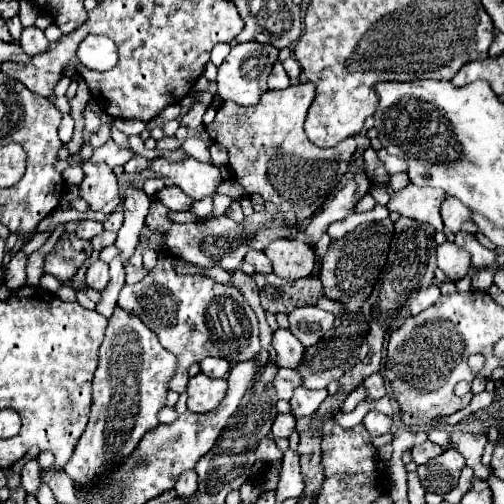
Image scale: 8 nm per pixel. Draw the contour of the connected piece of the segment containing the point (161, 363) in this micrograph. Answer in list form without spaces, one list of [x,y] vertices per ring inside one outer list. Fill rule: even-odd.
[[[116,306],[108,320],[106,338],[100,346],[100,362],[92,384],[94,404],[90,408],[90,422],[76,444],[74,456],[64,466],[64,472],[74,480],[80,494],[88,492],[100,474],[106,474],[116,464],[122,464],[124,458],[136,450],[136,444],[146,432],[160,426],[158,412],[166,406],[166,382],[174,368],[176,358],[160,346],[158,336],[146,328],[138,316],[132,316]]]

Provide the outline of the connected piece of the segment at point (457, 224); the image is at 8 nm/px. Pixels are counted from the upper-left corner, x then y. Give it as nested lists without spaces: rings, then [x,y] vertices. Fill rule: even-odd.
[[[446,198],[442,204],[442,220],[444,220],[444,226],[456,234],[460,232],[464,222],[472,220],[472,212],[460,200]]]

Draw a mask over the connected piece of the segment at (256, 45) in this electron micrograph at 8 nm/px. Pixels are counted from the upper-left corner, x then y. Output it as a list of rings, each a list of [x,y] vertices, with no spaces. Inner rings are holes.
[[[246,42],[236,44],[226,60],[218,68],[218,94],[222,100],[232,100],[240,106],[256,106],[260,96],[268,90],[266,78],[272,72],[272,66],[278,60],[278,48],[272,44],[260,44],[260,42]]]

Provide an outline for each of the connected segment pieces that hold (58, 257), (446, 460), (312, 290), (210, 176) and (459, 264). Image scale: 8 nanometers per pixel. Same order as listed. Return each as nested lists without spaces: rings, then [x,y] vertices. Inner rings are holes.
[[[64,232],[54,250],[44,260],[44,272],[58,280],[68,280],[76,274],[80,264],[94,252],[92,244],[80,240],[74,232]]]
[[[444,450],[440,456],[418,466],[418,478],[426,492],[446,494],[458,484],[462,468],[464,456],[456,450]]]
[[[256,274],[254,280],[260,290],[262,308],[272,314],[288,314],[298,306],[316,304],[316,300],[322,296],[322,282],[318,276],[306,276],[286,282],[276,274]]]
[[[154,158],[148,160],[148,170],[152,170],[158,178],[168,180],[168,184],[182,188],[194,200],[212,196],[216,186],[222,182],[220,170],[216,166],[198,162],[196,158],[184,158],[178,162],[166,158]]]
[[[444,242],[444,244],[438,246],[436,254],[438,254],[438,268],[446,274],[448,280],[456,282],[456,280],[460,280],[468,274],[470,256],[468,256],[468,252],[464,252],[456,244]]]

